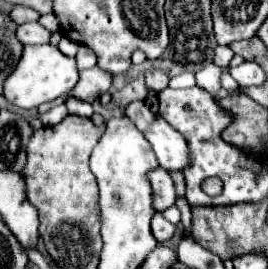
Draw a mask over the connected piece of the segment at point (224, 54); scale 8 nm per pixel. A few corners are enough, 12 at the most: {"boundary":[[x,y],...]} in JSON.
{"boundary":[[217,46],[214,63],[227,68],[233,57],[228,46]]}

